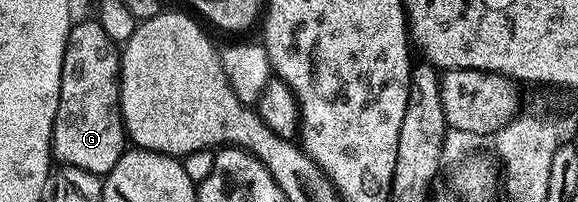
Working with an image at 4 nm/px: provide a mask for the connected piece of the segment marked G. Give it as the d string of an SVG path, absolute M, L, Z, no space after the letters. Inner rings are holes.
M99 19L84 20L81 24L80 21L73 23L64 51L60 97L52 131L52 155L61 165L78 166L103 178L116 165L120 155L126 151L124 115L120 113L121 55L117 41L112 40L110 34L106 34L106 30L102 30Z

